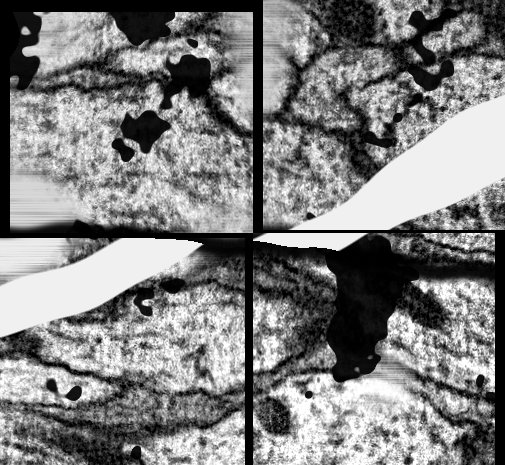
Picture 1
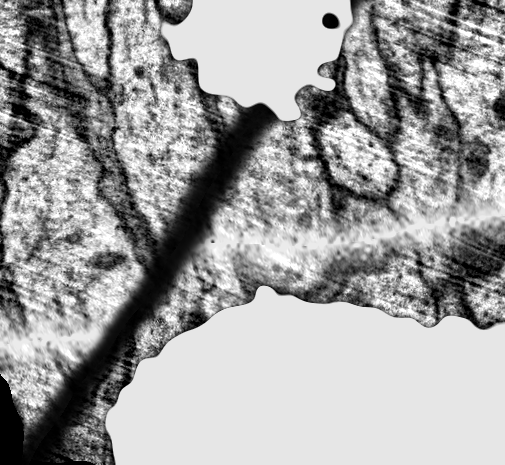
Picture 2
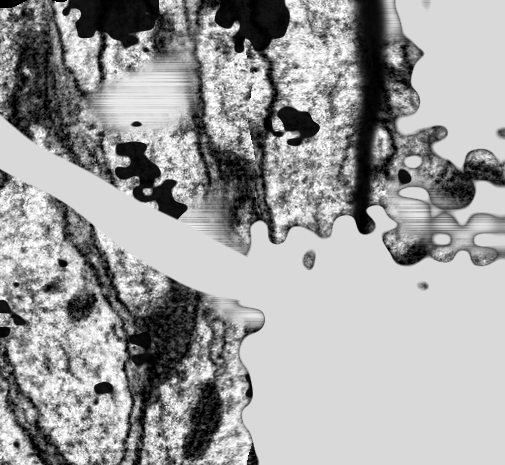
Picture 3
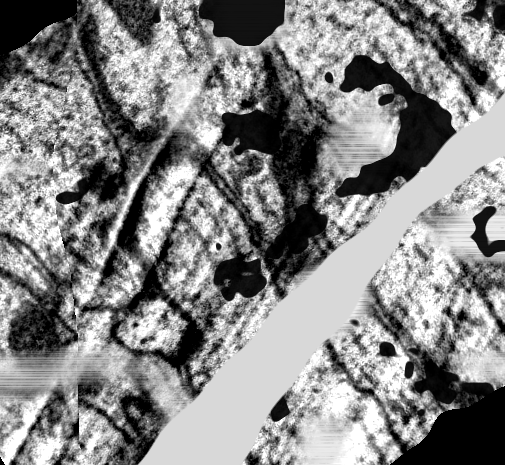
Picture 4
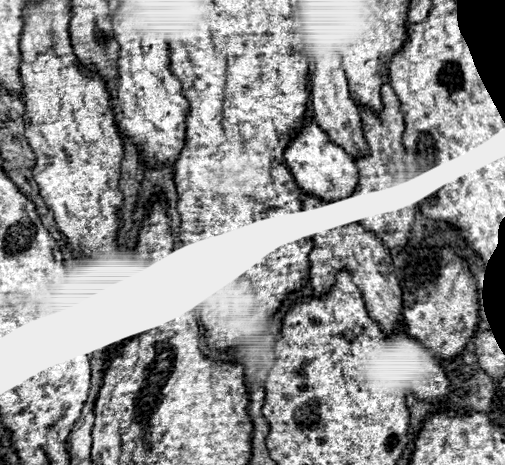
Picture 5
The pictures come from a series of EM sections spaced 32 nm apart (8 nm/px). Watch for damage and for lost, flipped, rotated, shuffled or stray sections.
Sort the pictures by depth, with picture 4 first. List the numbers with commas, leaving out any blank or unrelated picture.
4, 2, 3, 1, 5

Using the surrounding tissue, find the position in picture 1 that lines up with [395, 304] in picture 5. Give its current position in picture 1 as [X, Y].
[384, 52]

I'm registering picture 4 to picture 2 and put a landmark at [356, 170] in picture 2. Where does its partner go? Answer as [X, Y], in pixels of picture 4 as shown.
[144, 314]

